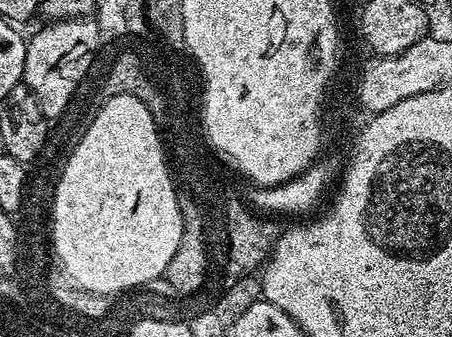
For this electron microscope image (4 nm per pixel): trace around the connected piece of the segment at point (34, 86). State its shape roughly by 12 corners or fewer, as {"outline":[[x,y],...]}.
{"outline":[[86,22],[44,24],[27,41],[23,81],[59,113],[95,41]]}

